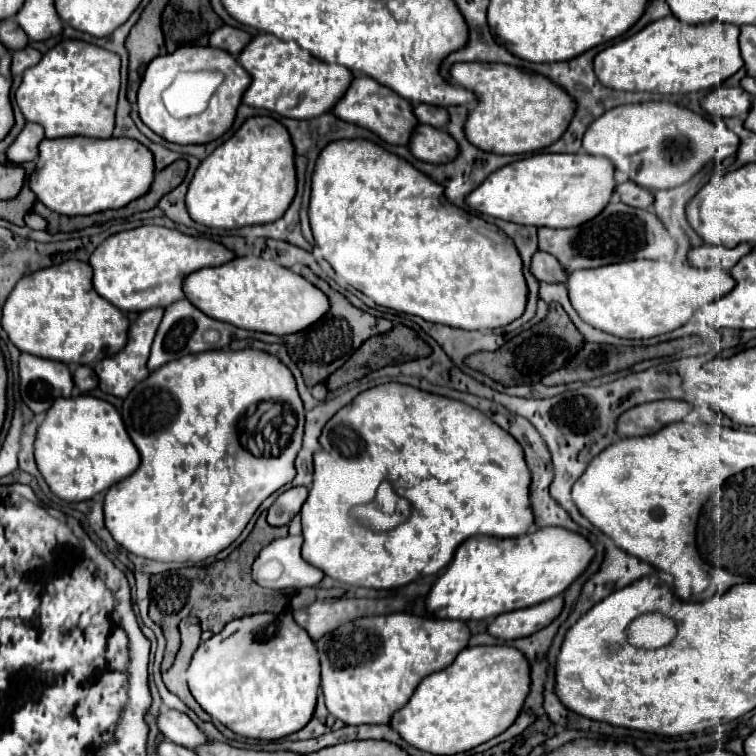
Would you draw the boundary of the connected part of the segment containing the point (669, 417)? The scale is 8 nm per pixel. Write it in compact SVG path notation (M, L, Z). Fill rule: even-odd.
M653 401L637 405L625 411L617 421L617 435L621 437L639 437L651 435L669 423L683 421L685 413L691 411L691 405L685 401Z

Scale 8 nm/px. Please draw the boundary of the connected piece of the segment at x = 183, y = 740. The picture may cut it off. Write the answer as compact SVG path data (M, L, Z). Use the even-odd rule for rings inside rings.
M163 709L157 715L157 727L161 735L177 745L183 745L187 749L195 749L197 745L207 743L209 739L203 735L201 729L181 711L175 709Z

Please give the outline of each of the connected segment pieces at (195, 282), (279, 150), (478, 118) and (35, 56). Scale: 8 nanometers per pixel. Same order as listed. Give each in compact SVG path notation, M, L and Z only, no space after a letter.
M235 257L219 267L199 269L183 281L183 293L207 317L279 337L309 327L329 309L327 297L317 287L291 269L261 257Z
M263 115L249 117L197 167L187 189L187 213L211 229L239 229L277 221L295 195L293 145L287 129Z
M462 62L455 63L449 69L451 77L457 85L463 89L469 89L477 97L477 107L469 111L465 121L465 137L475 145L477 149L485 149L487 153L497 155L521 155L521 153L533 153L539 149L549 147L555 139L561 137L561 133L567 129L571 117L573 117L573 99L555 83L551 83L547 77L531 73L527 69L519 69L513 65L503 63Z
M25 47L25 49L19 49L19 51L13 51L13 61L11 61L11 73L13 75L21 75L27 67L39 63L41 55L37 49L33 47Z

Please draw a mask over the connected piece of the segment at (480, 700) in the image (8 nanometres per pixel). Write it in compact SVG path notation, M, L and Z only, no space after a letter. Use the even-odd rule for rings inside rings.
M507 645L465 647L449 667L431 673L421 681L421 685L415 689L407 705L393 713L389 727L393 727L393 731L397 731L401 739L407 741L411 747L417 747L433 755L455 755L469 751L503 733L519 715L527 693L529 693L529 663L523 657L523 653Z

